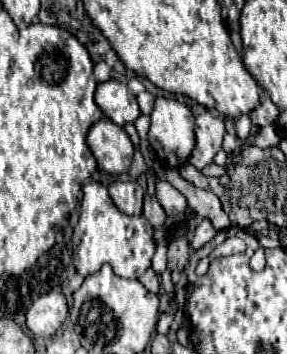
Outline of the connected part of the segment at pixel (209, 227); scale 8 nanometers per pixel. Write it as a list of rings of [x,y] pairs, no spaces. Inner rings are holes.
[[[203,219],[199,225],[197,225],[197,229],[195,229],[195,235],[193,235],[193,241],[191,241],[191,247],[193,249],[199,249],[199,247],[203,247],[205,243],[209,243],[213,237],[215,237],[215,227],[213,227],[213,223],[209,221],[209,219]]]

